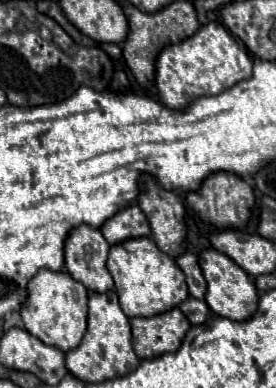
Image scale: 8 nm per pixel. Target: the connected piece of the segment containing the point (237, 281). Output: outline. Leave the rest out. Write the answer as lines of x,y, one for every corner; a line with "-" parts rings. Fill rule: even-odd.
210,248
210,250
204,250
200,256
200,268
202,268
202,274
206,278
206,304
218,314
218,316
224,316
224,318
230,318
230,320
248,320
254,312
256,312
256,306
258,306
258,292
256,292
256,286
254,286
254,278
250,274
246,274
232,258
228,258
226,254

